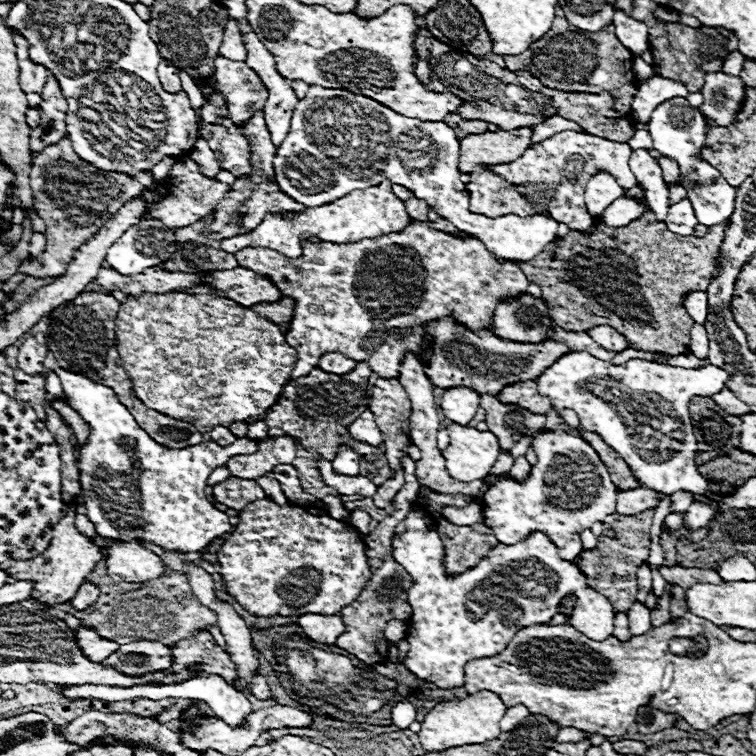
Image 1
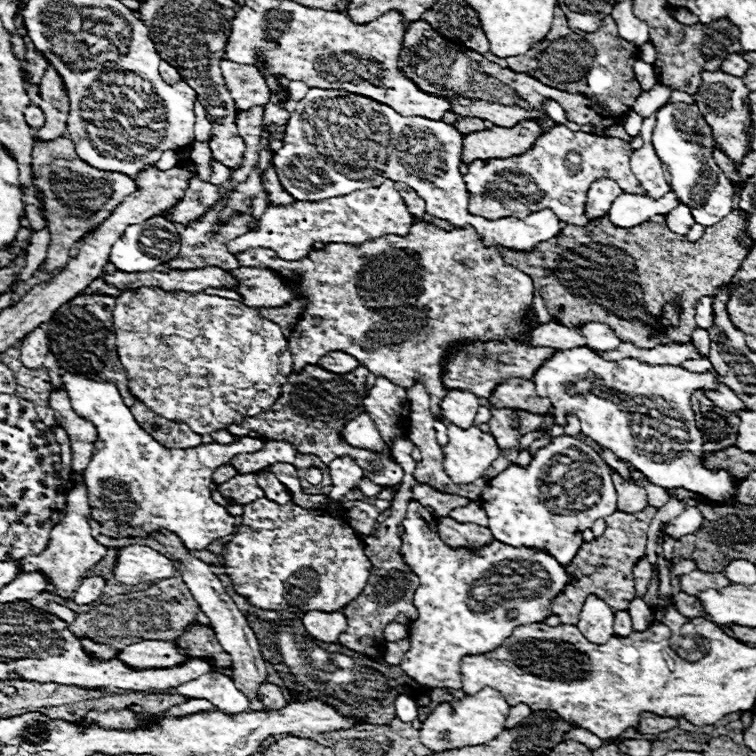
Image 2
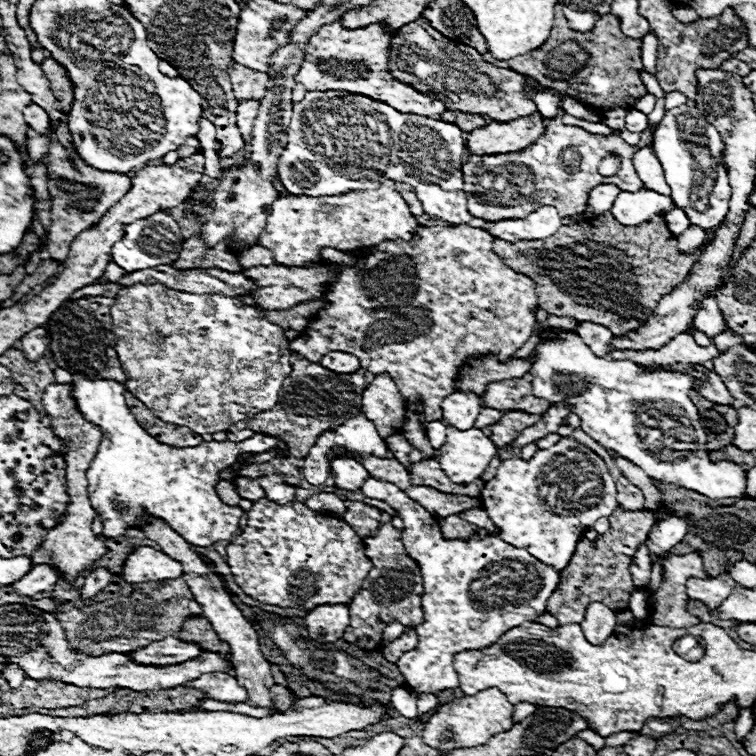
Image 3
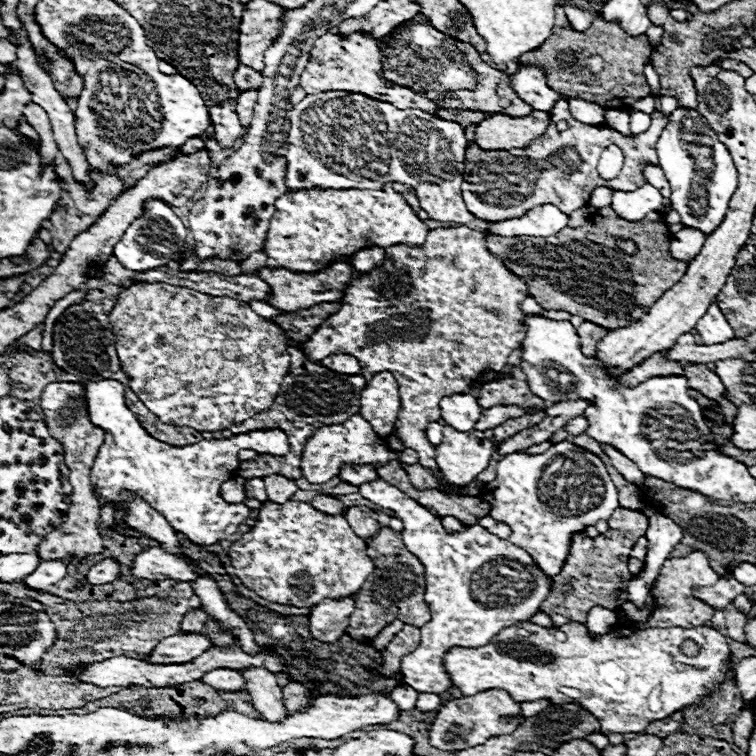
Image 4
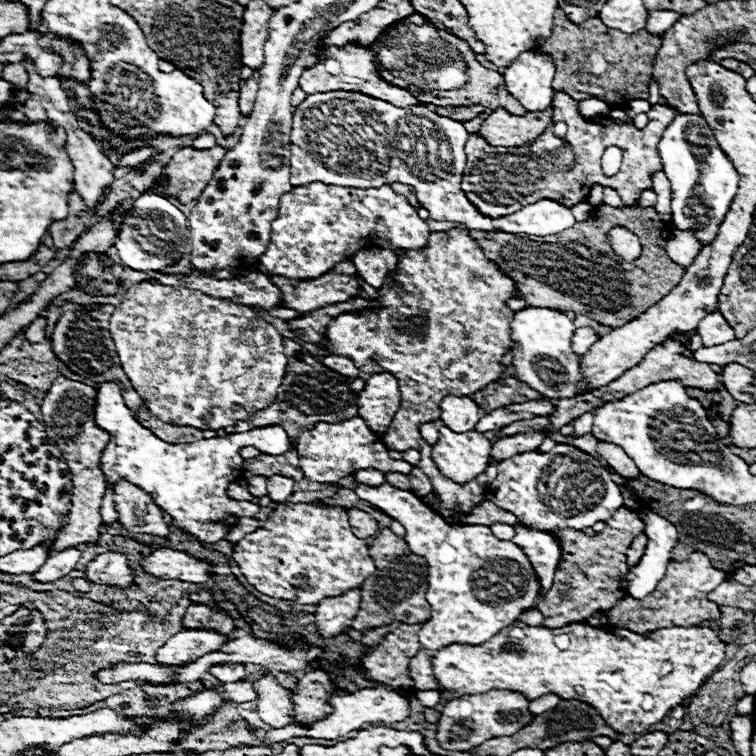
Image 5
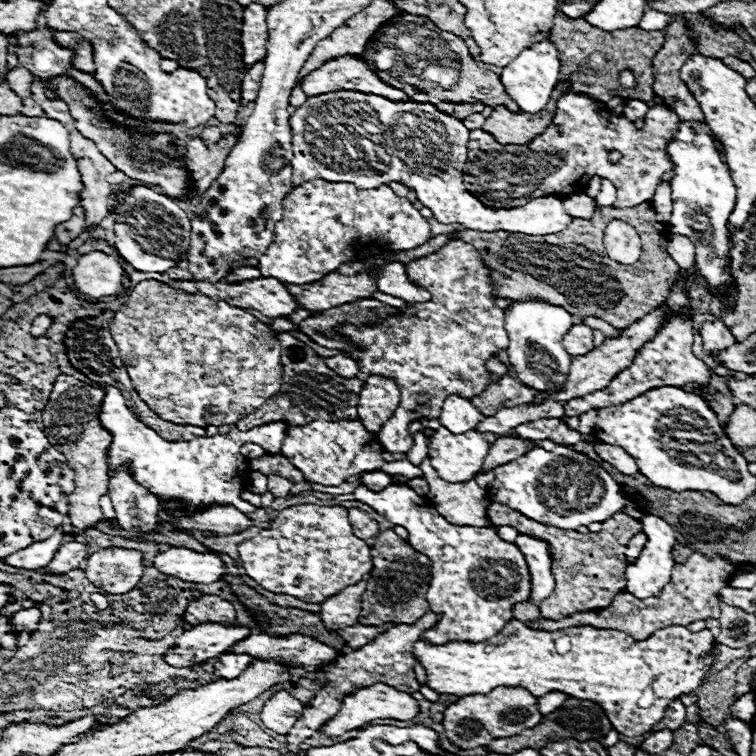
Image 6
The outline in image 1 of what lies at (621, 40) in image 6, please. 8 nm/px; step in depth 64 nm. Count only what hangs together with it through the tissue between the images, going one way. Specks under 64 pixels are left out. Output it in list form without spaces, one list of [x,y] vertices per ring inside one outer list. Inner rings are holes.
[[[560,6],[556,8],[552,30],[548,30],[544,38],[534,42],[524,54],[504,56],[504,60],[508,70],[526,70],[548,88],[560,88],[566,92],[608,92],[614,98],[614,110],[618,114],[630,114],[630,104],[638,90],[636,78],[632,74],[634,56],[616,38],[616,34],[612,34],[610,30],[584,32],[576,28],[564,18]]]

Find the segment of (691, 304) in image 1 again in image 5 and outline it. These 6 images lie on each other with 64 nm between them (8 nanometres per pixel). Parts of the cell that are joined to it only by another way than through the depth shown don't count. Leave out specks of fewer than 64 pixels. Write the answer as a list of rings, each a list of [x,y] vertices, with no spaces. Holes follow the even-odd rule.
[[[712,312],[706,318],[702,318],[696,332],[700,334],[704,346],[724,344],[734,338],[734,330],[728,326],[728,322],[722,318],[720,312]]]

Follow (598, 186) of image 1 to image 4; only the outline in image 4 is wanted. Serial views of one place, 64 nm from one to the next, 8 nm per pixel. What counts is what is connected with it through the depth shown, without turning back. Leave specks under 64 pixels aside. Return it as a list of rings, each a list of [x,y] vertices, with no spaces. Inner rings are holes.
[[[602,186],[602,188],[596,188],[588,200],[588,206],[592,208],[604,208],[604,206],[610,206],[610,198],[612,198],[612,190]]]

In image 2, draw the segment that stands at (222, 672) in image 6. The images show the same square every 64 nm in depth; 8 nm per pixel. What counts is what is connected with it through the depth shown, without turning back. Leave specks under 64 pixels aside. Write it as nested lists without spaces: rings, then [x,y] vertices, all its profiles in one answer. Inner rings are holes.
[[[220,672],[202,674],[200,678],[186,682],[184,686],[170,688],[168,692],[178,692],[188,698],[206,698],[226,714],[240,714],[250,708],[250,700],[246,698],[246,694],[236,688],[230,676],[224,676]]]

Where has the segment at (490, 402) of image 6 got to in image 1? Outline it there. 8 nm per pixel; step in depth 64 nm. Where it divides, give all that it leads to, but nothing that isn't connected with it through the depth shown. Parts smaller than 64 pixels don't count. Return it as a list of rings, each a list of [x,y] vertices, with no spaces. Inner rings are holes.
[[[534,380],[508,384],[496,394],[496,398],[500,398],[500,402],[512,402],[516,406],[524,406],[526,410],[532,410],[534,414],[546,414],[552,408],[550,398],[538,392],[538,384]]]

